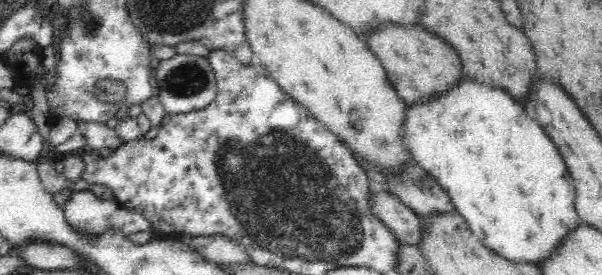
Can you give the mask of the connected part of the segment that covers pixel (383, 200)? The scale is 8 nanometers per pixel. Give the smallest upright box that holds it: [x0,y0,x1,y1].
[370,191,423,245]

